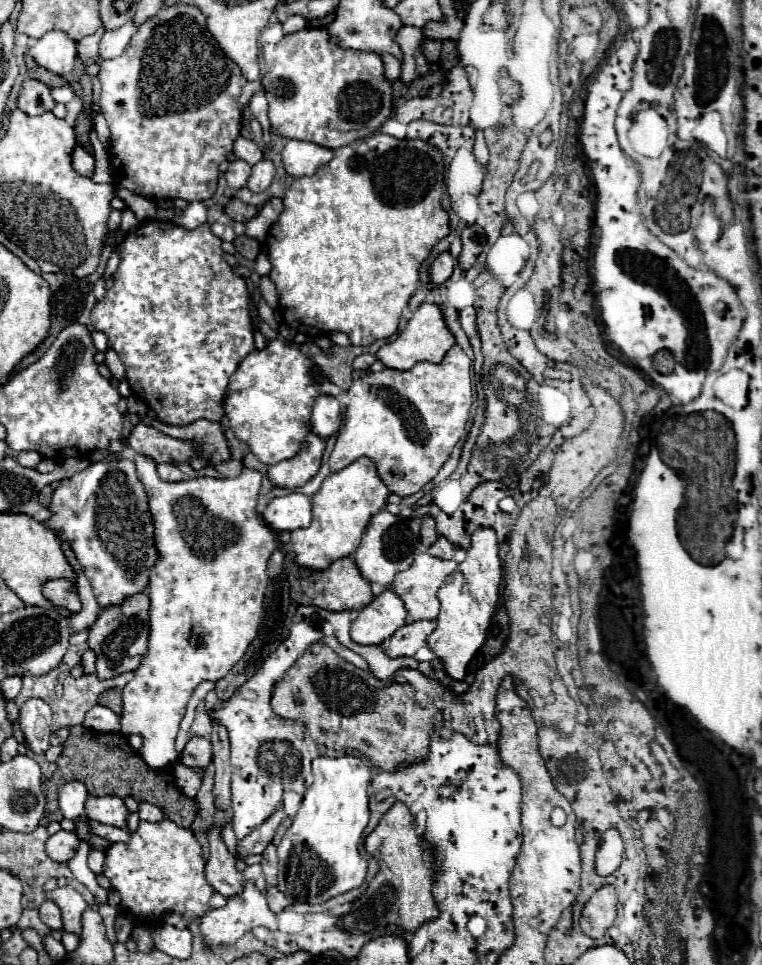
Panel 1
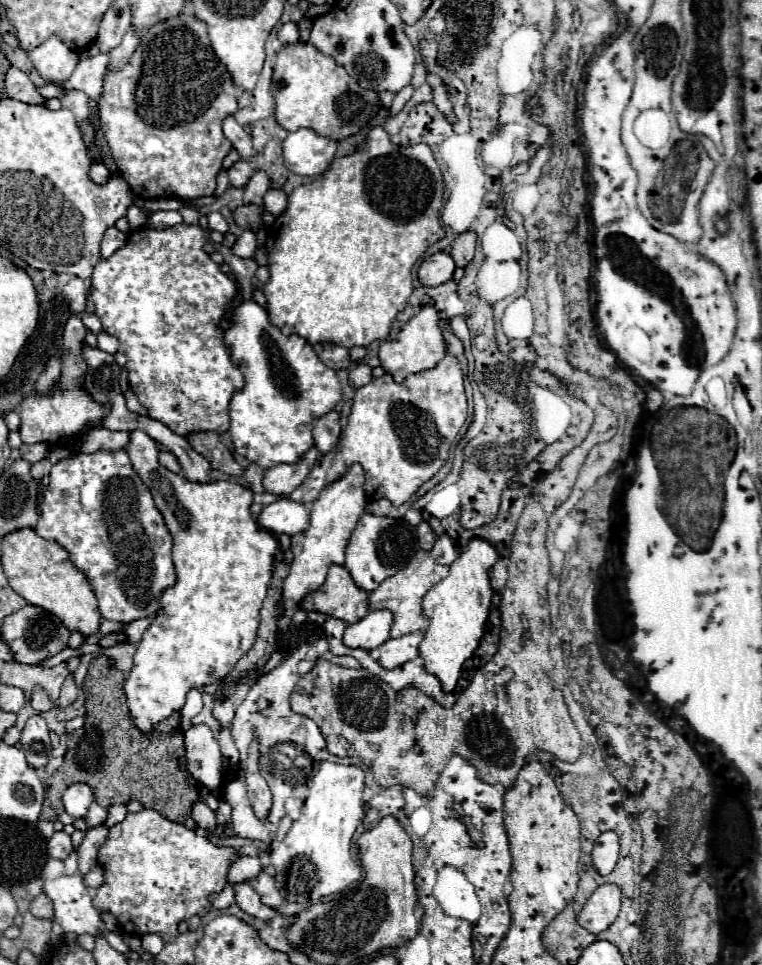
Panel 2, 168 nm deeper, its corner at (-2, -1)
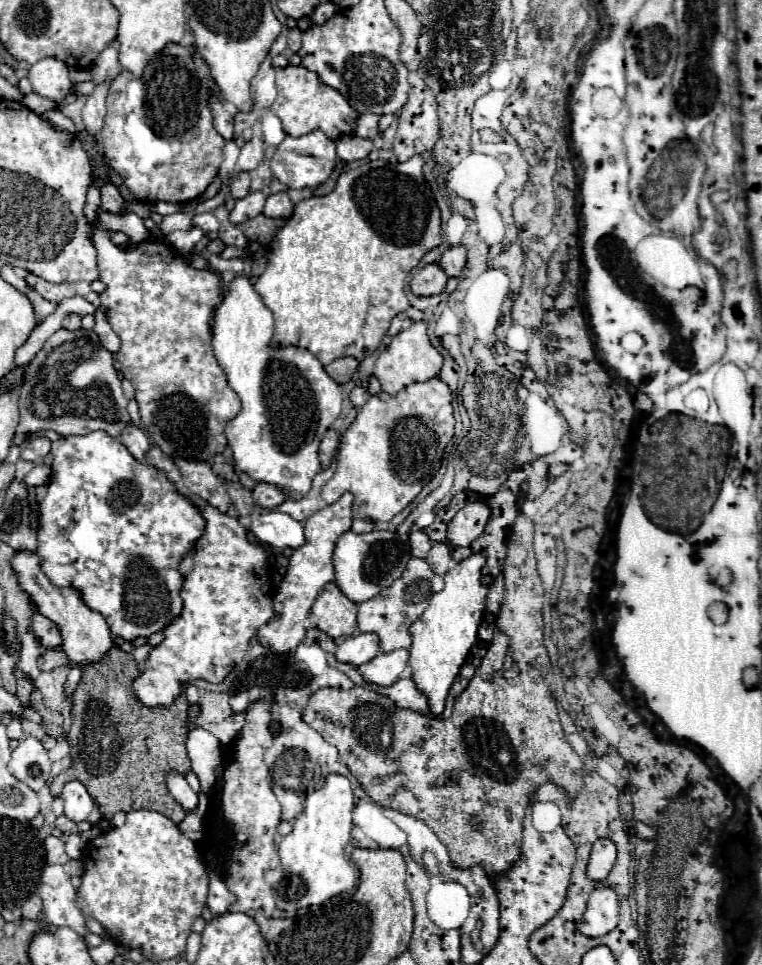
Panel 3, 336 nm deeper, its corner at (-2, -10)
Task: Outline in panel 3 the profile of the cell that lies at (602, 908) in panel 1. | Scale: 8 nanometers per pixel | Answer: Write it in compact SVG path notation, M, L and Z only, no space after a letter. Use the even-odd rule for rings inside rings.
M599 886L591 892L587 902L587 910L577 930L585 936L603 936L617 928L619 922L619 900L611 888Z

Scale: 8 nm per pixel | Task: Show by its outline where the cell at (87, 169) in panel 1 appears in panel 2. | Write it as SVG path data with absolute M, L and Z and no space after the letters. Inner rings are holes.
M93 163L89 175L91 175L91 179L93 179L97 185L105 185L107 179L109 179L109 171L107 171L107 167L105 167L103 163Z

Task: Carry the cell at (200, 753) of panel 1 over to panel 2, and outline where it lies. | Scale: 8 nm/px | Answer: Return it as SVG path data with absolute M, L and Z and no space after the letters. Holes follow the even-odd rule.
M191 725L185 731L185 757L191 775L207 789L215 791L223 775L223 755L213 731L207 725Z

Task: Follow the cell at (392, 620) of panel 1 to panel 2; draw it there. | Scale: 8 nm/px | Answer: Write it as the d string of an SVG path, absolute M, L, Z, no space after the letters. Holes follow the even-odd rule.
M369 611L357 625L347 625L343 643L347 647L371 651L389 639L391 623L393 623L391 611Z

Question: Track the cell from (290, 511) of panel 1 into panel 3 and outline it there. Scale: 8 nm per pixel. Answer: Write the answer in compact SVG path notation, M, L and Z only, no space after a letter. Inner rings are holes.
M267 512L261 514L249 528L255 538L265 544L271 546L275 550L283 550L283 548L299 548L305 542L303 536L303 522L291 518L289 514L283 512Z

